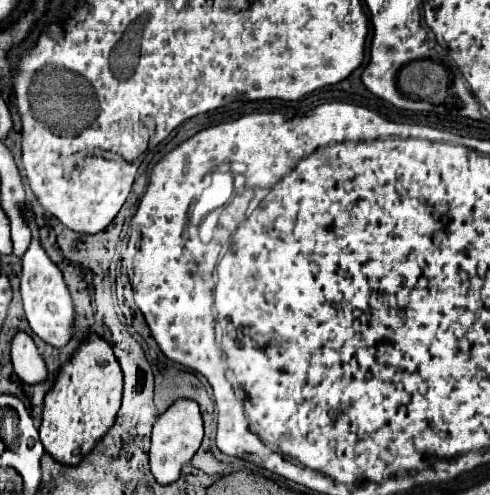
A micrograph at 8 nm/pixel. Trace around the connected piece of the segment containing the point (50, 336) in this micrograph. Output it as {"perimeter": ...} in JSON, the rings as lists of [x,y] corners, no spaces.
{"perimeter":[[[32,213],[26,215],[34,233],[34,239],[28,247],[28,251],[22,255],[22,277],[20,277],[20,291],[22,291],[22,299],[24,299],[24,311],[26,311],[26,319],[32,327],[32,331],[48,345],[52,347],[64,347],[72,341],[74,337],[74,317],[76,317],[76,309],[74,309],[74,301],[72,295],[68,291],[68,285],[60,273],[60,269],[48,259],[48,255],[44,253],[44,249],[38,243],[38,227],[32,219]]]}

